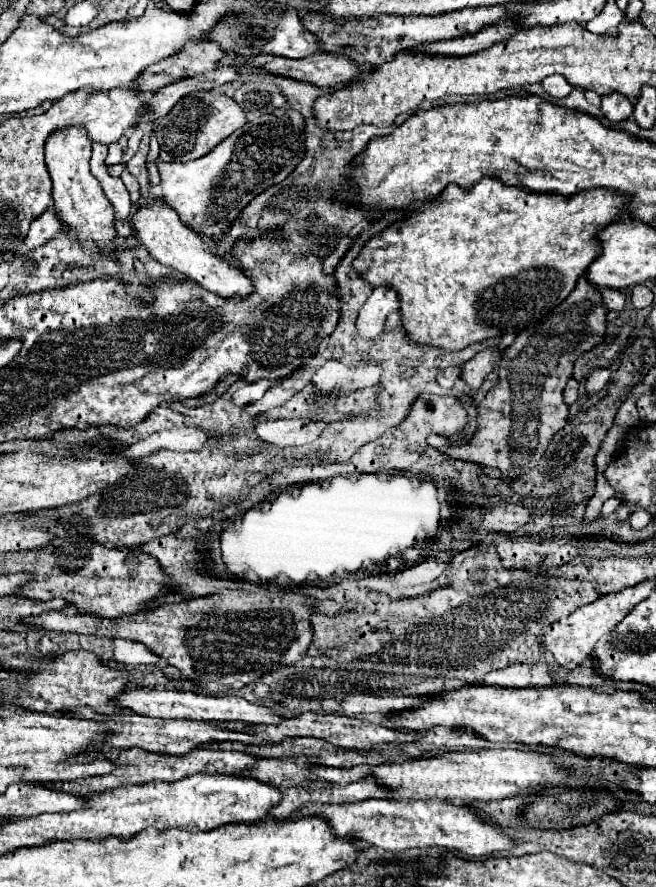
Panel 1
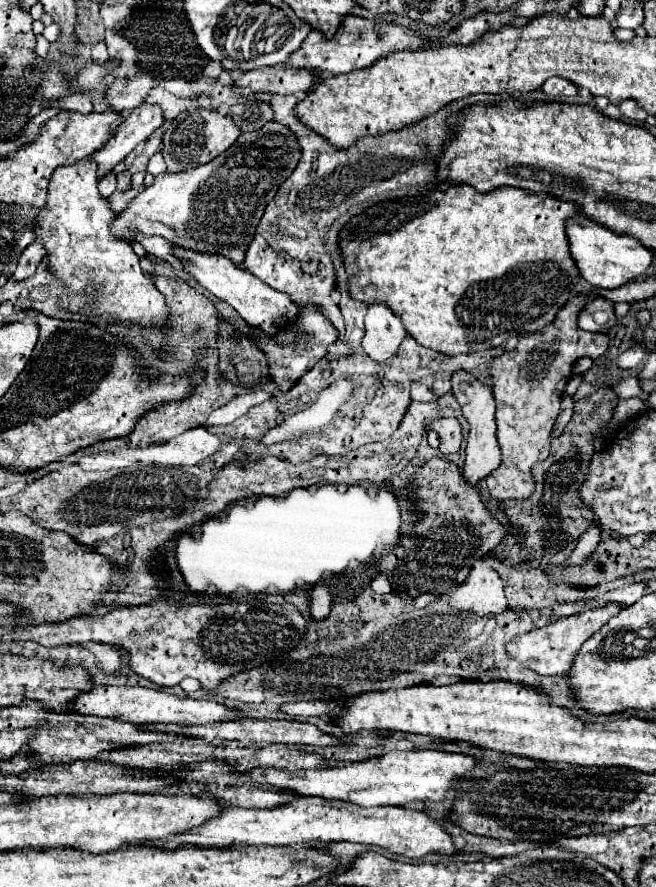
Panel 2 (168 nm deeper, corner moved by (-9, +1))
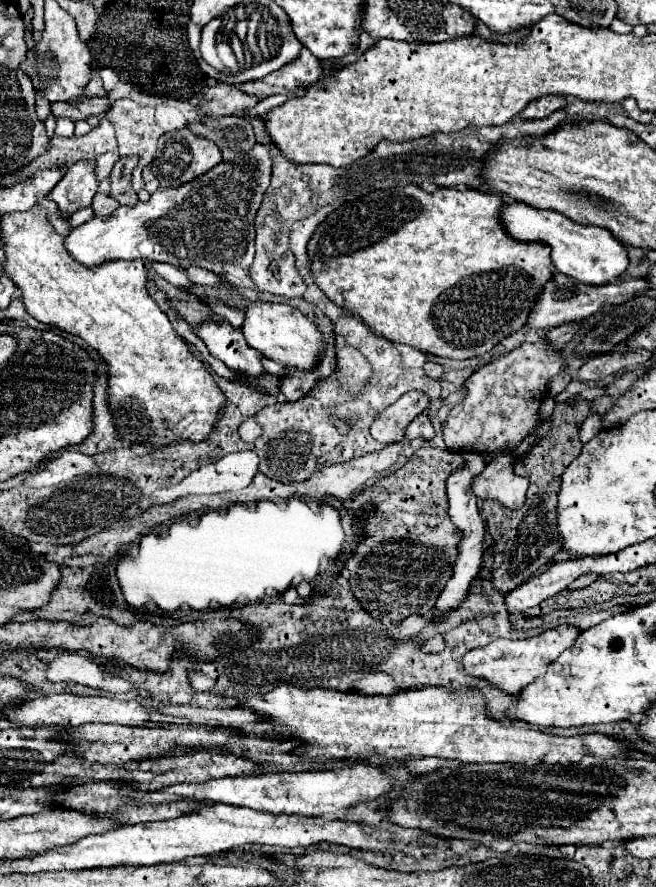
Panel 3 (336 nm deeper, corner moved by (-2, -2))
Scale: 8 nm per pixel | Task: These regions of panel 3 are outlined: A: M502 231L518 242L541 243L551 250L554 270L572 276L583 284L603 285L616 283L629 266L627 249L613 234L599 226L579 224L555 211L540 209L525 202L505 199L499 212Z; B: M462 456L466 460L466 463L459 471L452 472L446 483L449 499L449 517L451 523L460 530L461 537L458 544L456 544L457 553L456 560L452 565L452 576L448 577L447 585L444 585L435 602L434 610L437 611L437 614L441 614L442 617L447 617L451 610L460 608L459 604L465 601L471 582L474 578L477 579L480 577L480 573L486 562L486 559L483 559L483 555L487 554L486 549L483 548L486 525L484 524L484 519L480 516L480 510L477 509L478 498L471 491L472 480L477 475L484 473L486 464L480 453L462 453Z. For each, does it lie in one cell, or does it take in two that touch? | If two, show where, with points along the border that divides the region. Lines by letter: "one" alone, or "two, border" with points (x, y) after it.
A: one
B: one

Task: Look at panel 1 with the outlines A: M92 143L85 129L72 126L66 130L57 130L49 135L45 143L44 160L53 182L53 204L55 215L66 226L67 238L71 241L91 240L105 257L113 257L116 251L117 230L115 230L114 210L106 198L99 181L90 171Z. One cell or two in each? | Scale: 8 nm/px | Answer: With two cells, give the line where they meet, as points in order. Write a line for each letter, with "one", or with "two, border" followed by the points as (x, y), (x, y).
A: one

